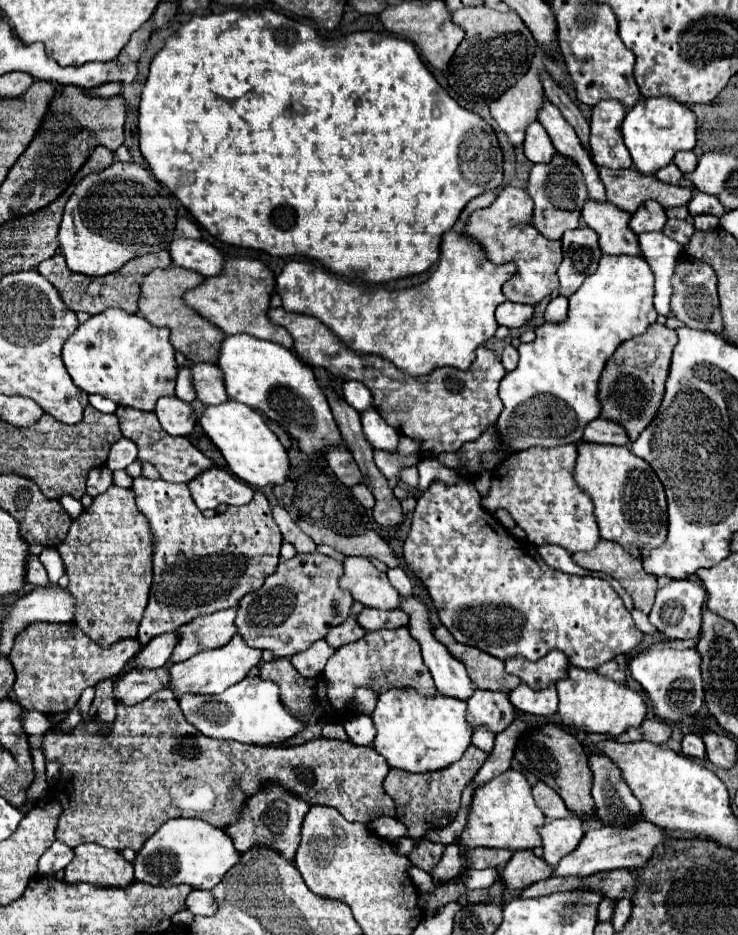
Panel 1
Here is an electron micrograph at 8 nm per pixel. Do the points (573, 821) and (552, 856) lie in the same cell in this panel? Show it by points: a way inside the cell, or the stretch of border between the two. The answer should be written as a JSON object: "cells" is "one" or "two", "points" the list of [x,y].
{"cells":"one","points":[[549,855]]}

